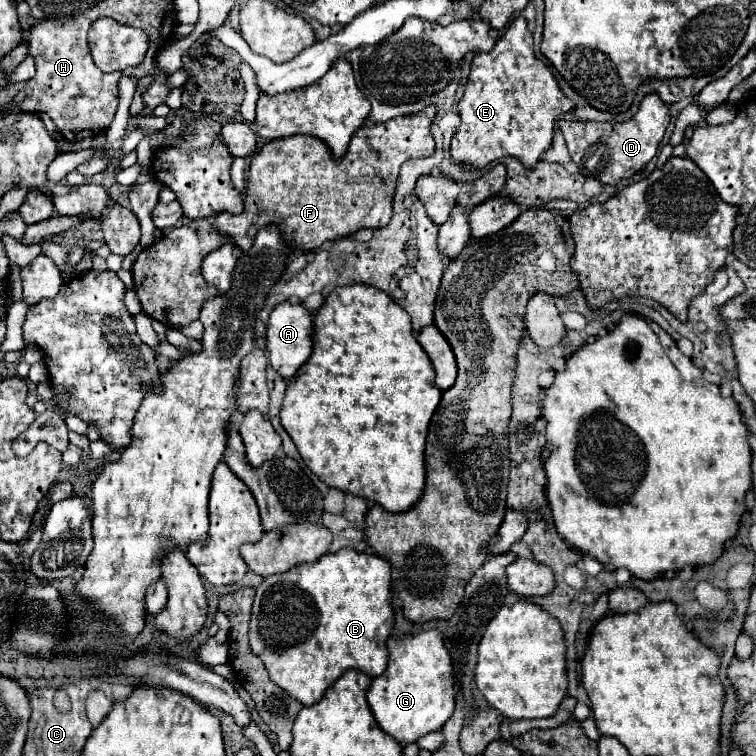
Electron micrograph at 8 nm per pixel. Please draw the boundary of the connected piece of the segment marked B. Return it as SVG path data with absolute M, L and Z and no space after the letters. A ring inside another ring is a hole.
M341 548L339 552L333 552L333 554L327 552L325 556L315 560L315 564L297 564L295 568L289 568L287 572L263 578L263 582L255 590L255 602L253 602L253 610L251 610L251 622L249 622L249 644L251 644L251 650L263 660L263 664L269 672L269 678L279 688L283 688L289 696L293 696L295 700L299 700L305 706L311 706L317 700L321 700L321 696L325 694L329 684L333 684L343 672L347 672L351 668L361 670L371 678L379 676L387 668L389 654L385 648L385 640L391 634L391 628L393 628L393 608L391 608L391 566L389 566L389 562L377 554L355 552L353 548Z

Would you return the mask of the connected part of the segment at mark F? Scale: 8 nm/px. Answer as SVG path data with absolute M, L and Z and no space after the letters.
M429 104L421 112L397 116L383 124L373 126L361 126L353 138L351 148L345 156L335 158L329 150L329 146L307 134L295 134L289 138L279 138L273 142L267 142L251 160L249 176L247 176L247 198L245 198L245 210L237 216L229 212L221 212L215 218L215 228L219 232L225 232L233 238L233 242L241 250L249 250L253 244L253 238L259 228L265 224L277 222L279 228L285 232L287 240L293 240L295 246L303 248L305 252L317 250L325 240L351 236L361 228L379 228L387 226L393 216L393 194L397 188L399 168L413 158L427 158L435 152L435 142L429 132L429 126L435 116L435 104Z

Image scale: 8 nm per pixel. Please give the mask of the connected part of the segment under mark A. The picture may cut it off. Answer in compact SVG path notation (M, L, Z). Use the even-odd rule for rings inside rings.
M281 302L275 306L275 310L269 316L267 322L267 336L265 336L265 348L269 352L269 362L271 368L281 374L285 380L289 380L301 364L307 362L311 356L311 312L307 312L301 304L291 304L291 302Z

